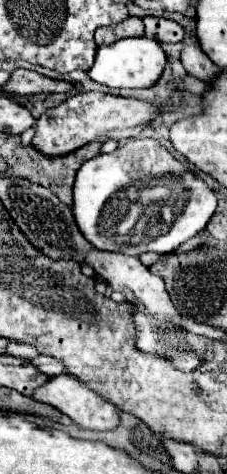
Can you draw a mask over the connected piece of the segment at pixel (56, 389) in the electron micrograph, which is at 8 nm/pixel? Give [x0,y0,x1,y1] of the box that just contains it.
[31,373,119,431]

